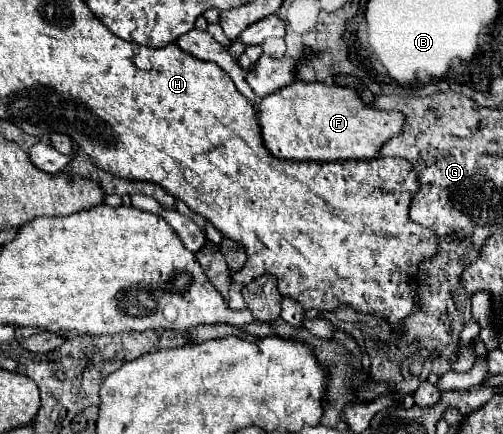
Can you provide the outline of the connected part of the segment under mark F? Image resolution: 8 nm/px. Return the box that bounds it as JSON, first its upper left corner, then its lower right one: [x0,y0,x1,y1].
[258,81,404,161]

